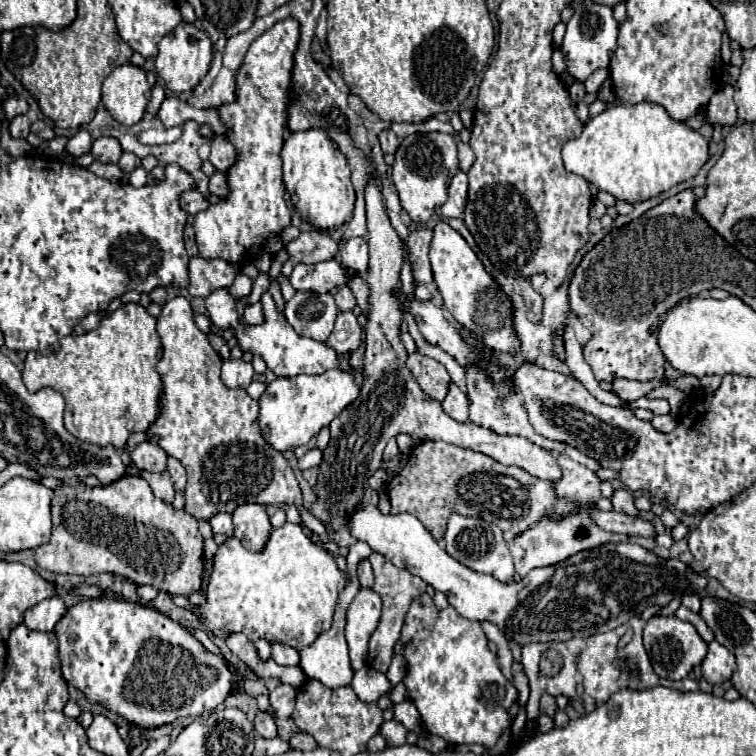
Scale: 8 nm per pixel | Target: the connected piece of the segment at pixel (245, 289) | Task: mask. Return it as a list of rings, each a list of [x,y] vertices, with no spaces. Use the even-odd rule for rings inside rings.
[[[239,274],[239,276],[235,278],[235,282],[229,286],[229,292],[231,292],[235,298],[249,296],[249,294],[251,294],[251,278],[245,276],[245,274]]]

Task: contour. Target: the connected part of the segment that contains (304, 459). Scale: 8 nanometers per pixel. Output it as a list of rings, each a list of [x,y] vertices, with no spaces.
[[[313,448],[313,450],[309,450],[307,454],[303,454],[303,456],[297,460],[297,464],[299,464],[299,468],[301,468],[301,470],[307,470],[307,468],[317,466],[317,464],[319,464],[319,460],[321,460],[321,450]]]

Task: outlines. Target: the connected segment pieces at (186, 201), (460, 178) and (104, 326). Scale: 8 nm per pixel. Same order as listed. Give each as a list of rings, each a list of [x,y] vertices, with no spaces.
[[[189,190],[189,192],[185,192],[183,196],[181,196],[181,208],[185,210],[185,212],[189,212],[189,214],[197,214],[197,212],[201,212],[201,210],[207,210],[211,204],[209,204],[209,200],[199,192],[199,190]]]
[[[459,170],[451,180],[449,198],[443,206],[437,208],[437,214],[445,218],[461,218],[465,212],[465,204],[467,204],[467,174]]]
[[[123,304],[101,320],[97,330],[81,336],[65,336],[59,352],[39,356],[29,352],[23,382],[29,392],[53,388],[65,398],[65,428],[81,442],[115,446],[123,450],[133,432],[145,432],[159,414],[161,378],[155,364],[161,356],[161,340],[153,318],[139,304]]]

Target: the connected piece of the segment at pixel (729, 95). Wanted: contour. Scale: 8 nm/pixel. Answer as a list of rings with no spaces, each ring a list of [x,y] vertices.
[[[723,84],[719,92],[715,92],[707,104],[707,122],[709,124],[721,124],[721,126],[733,126],[737,122],[737,106],[733,102],[733,86]]]

